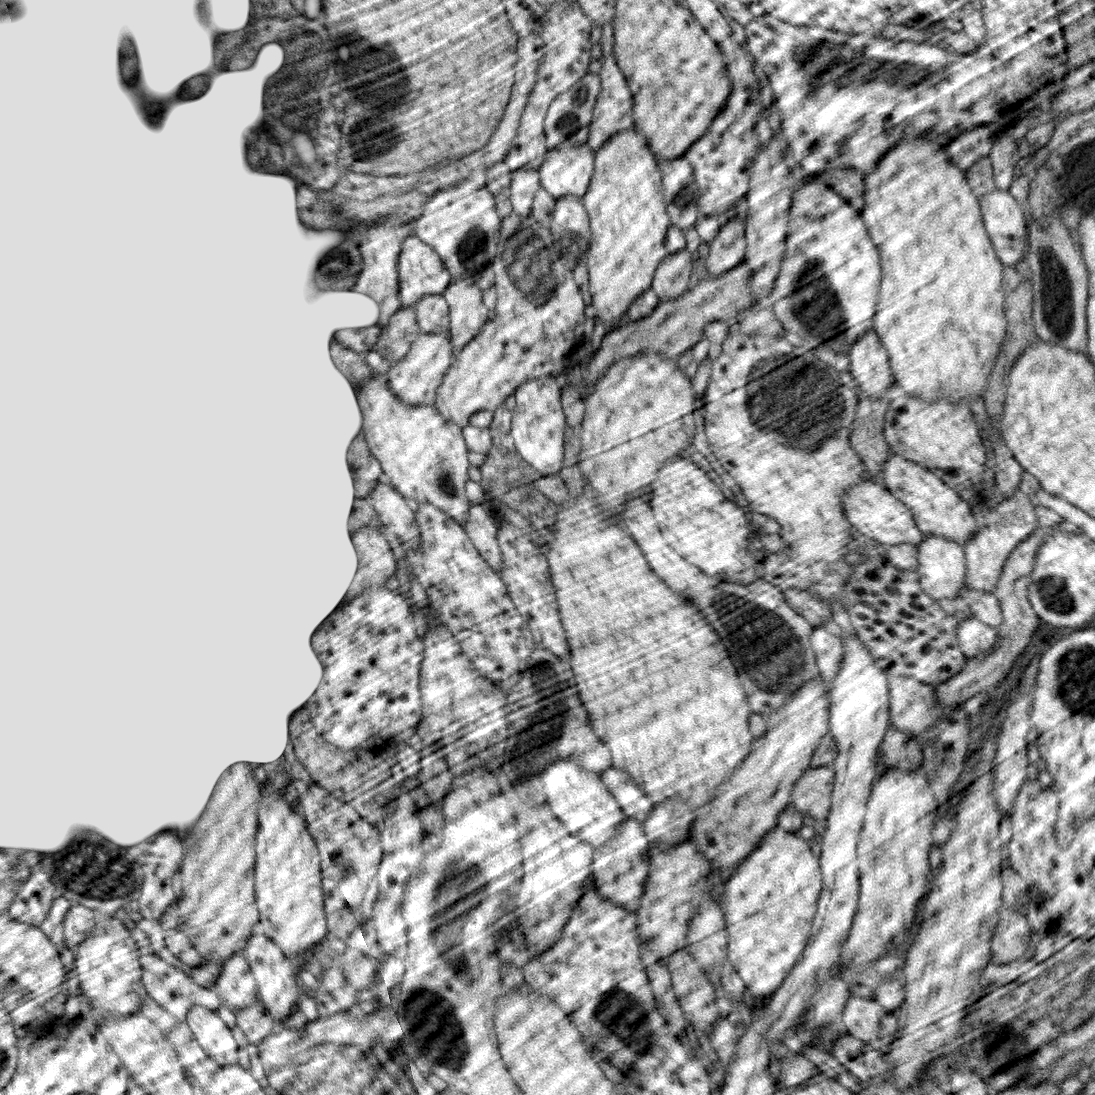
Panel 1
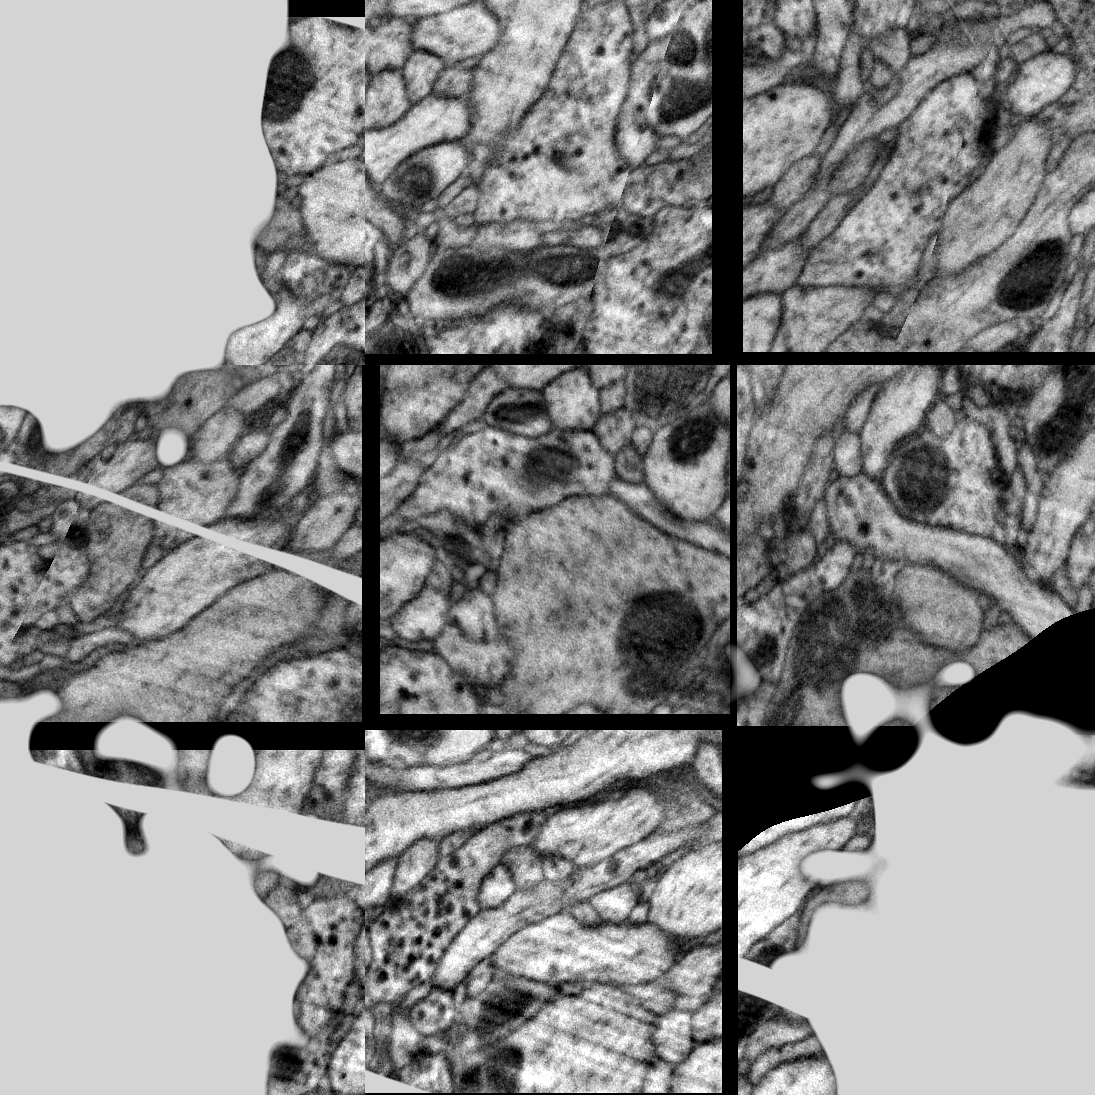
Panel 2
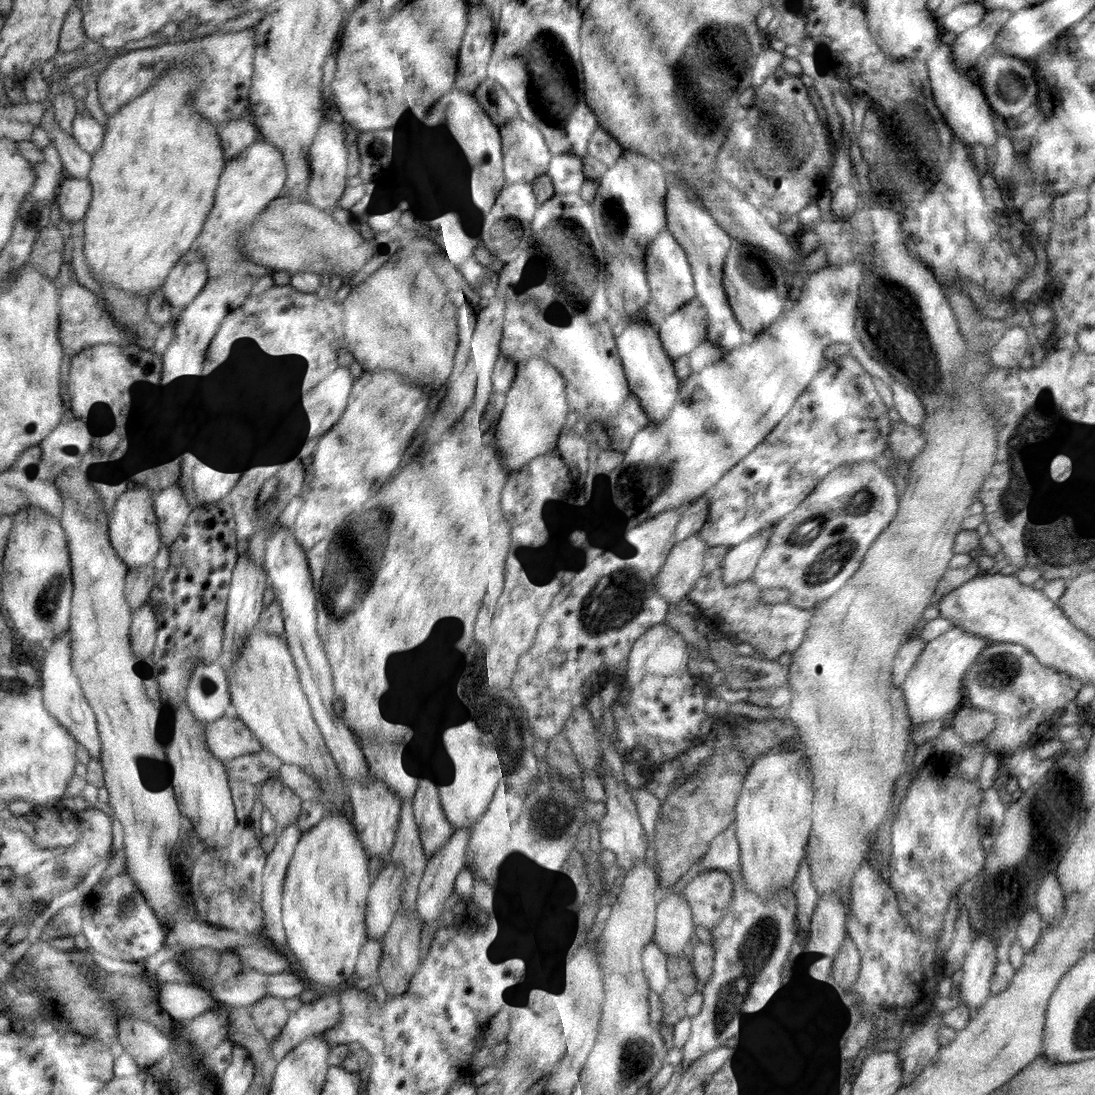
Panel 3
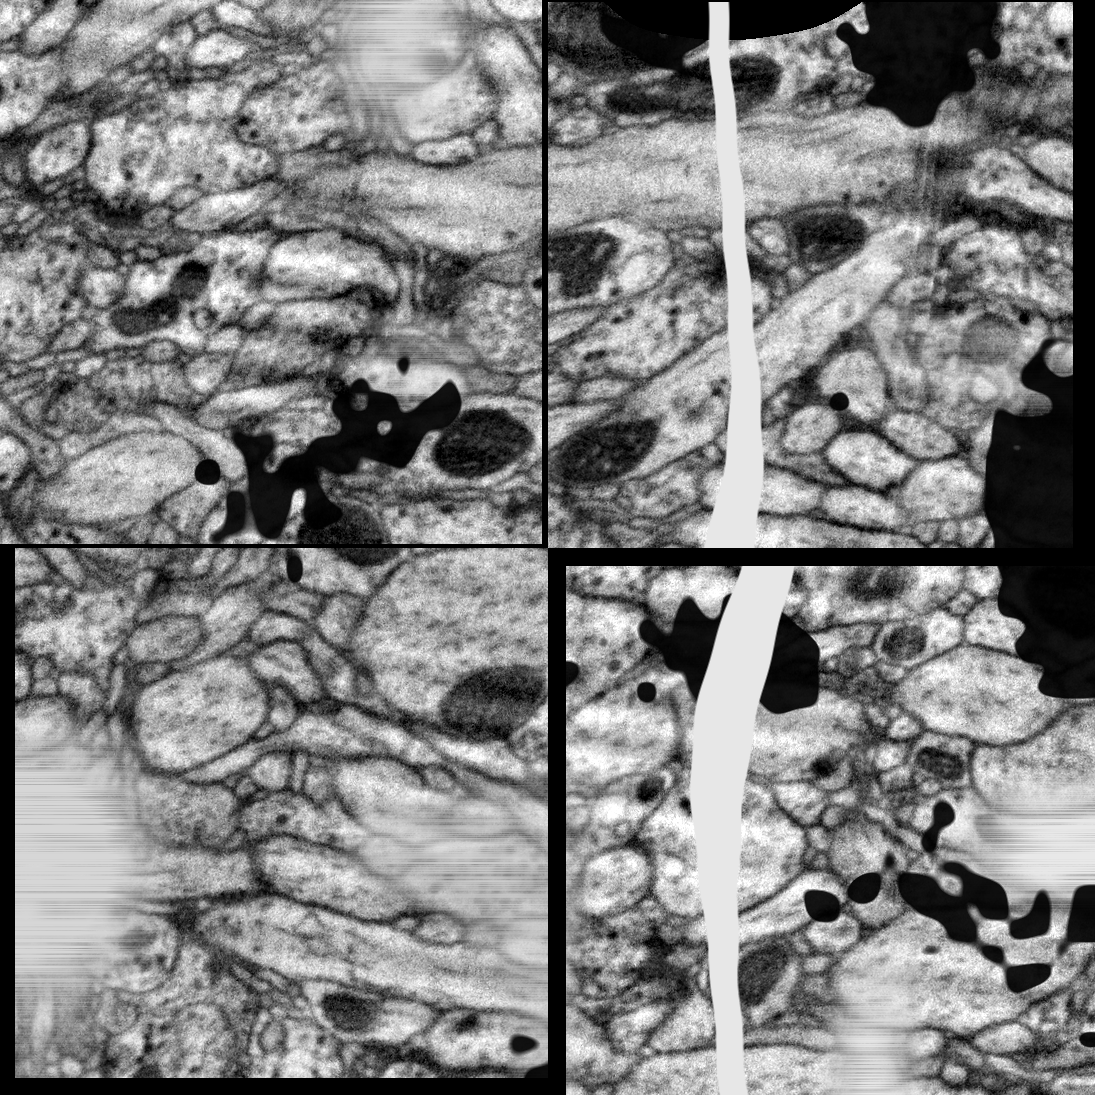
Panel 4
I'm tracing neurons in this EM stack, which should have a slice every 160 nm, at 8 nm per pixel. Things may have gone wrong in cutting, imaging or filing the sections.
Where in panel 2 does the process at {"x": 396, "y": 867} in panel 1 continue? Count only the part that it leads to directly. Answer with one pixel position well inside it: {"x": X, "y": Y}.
{"x": 132, "y": 462}

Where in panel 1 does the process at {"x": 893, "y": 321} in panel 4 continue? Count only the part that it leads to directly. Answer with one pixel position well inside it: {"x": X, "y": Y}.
{"x": 431, "y": 33}

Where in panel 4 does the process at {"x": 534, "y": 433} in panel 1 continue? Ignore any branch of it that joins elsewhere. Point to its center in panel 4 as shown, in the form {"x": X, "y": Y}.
{"x": 706, "y": 590}

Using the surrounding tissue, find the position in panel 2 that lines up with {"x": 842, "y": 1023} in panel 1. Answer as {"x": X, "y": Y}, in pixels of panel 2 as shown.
{"x": 814, "y": 16}

